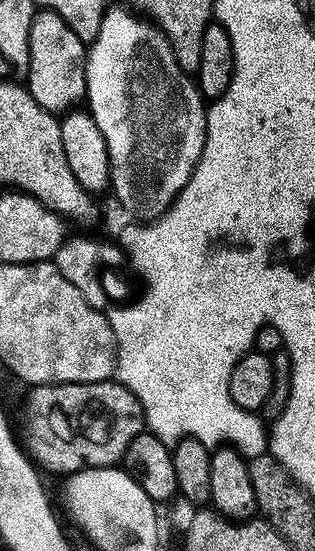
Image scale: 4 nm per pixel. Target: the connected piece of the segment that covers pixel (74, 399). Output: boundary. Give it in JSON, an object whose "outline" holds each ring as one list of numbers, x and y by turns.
{"outline":[[115,379,34,385,27,391,22,445,37,466,52,473,67,475,79,469,119,466,132,440,145,428,138,399]]}

